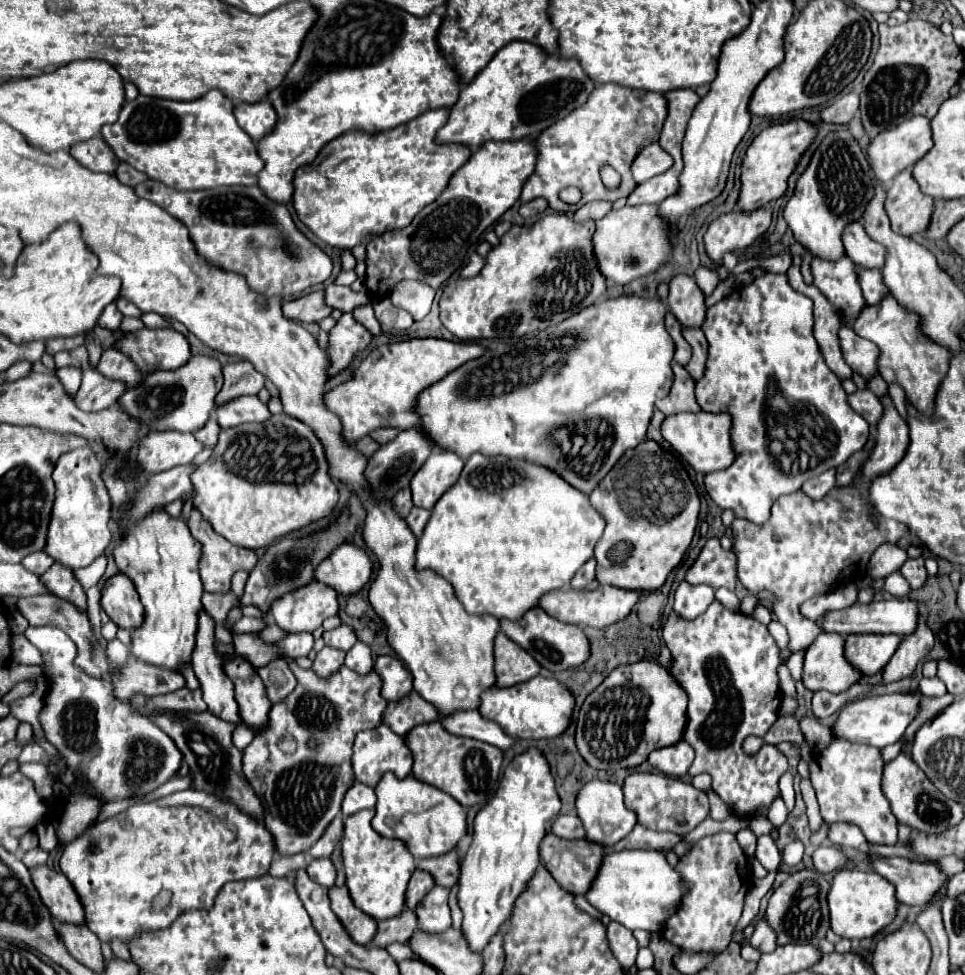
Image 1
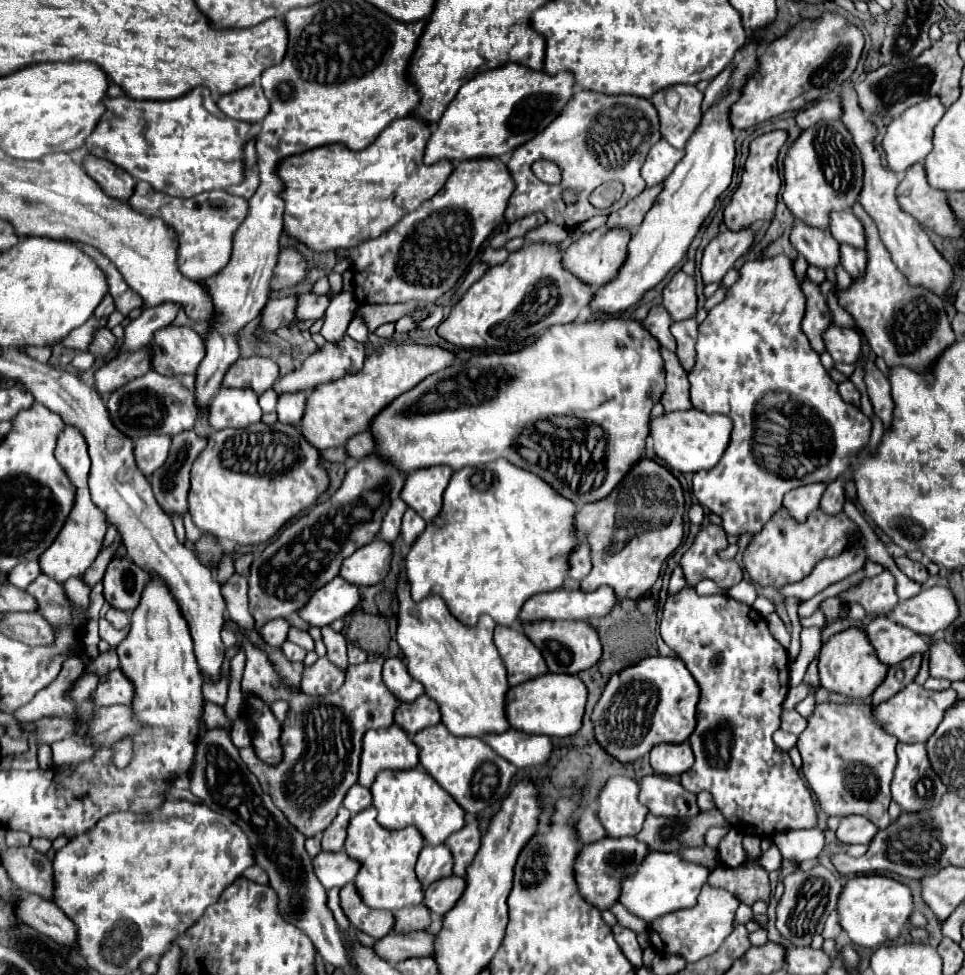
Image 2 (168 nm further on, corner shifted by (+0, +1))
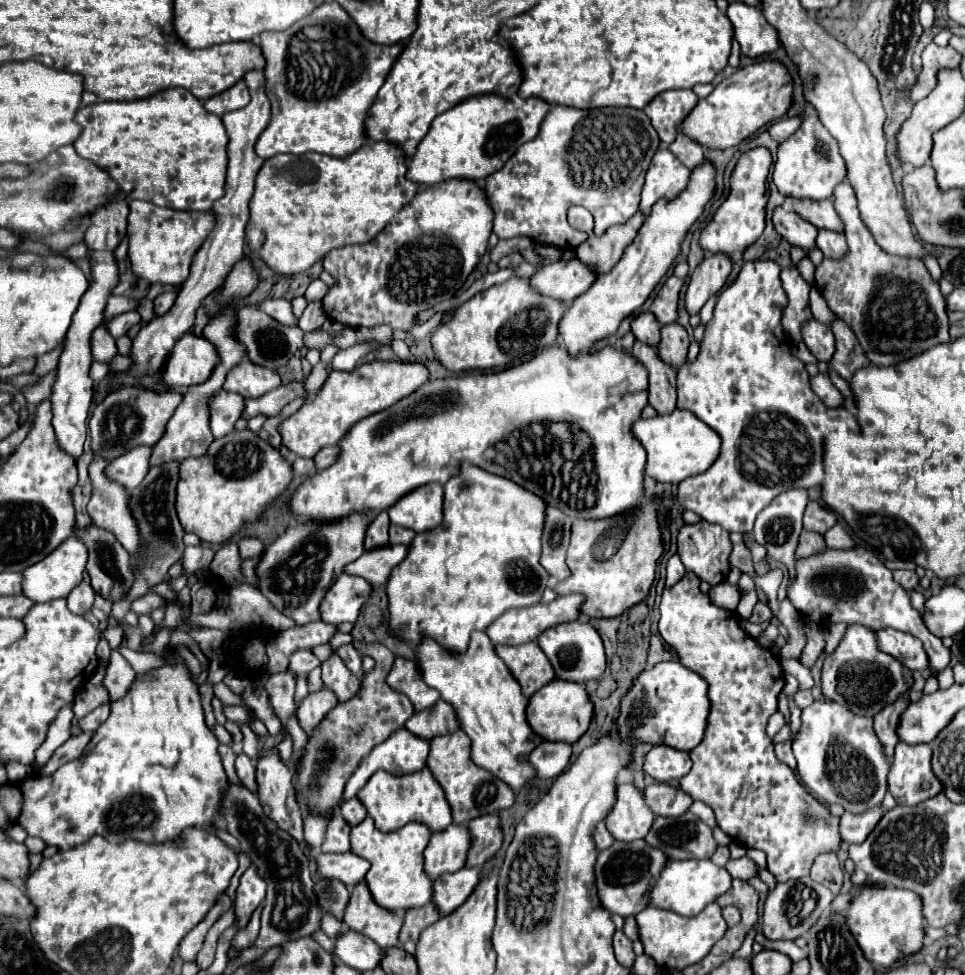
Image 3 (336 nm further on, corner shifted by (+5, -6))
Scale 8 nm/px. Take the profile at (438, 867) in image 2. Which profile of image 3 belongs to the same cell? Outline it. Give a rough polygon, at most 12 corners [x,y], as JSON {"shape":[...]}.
{"shape":[[468,825],[432,833],[424,851],[426,873],[466,865],[472,845]]}

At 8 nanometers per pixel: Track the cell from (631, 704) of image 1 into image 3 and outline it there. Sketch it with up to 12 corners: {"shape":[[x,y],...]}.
{"shape":[[682,663],[642,671],[620,701],[634,745],[692,751],[708,683]]}

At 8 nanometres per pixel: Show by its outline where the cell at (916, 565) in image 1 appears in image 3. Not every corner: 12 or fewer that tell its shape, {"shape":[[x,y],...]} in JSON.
{"shape":[[894,571],[896,583],[906,591],[918,585],[914,571]]}

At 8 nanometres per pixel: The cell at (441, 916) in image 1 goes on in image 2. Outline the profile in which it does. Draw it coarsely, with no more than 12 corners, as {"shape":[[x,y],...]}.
{"shape":[[447,876],[425,890],[423,904],[445,916],[465,888],[465,878]]}

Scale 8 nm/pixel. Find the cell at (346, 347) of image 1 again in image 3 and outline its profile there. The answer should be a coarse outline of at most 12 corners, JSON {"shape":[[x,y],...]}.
{"shape":[[304,383],[280,385],[258,399],[246,399],[242,419],[276,417],[304,395]]}

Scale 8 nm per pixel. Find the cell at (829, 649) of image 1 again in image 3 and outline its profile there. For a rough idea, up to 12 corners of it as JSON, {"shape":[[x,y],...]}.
{"shape":[[848,627],[822,667],[822,693],[874,717],[912,685],[912,671]]}

